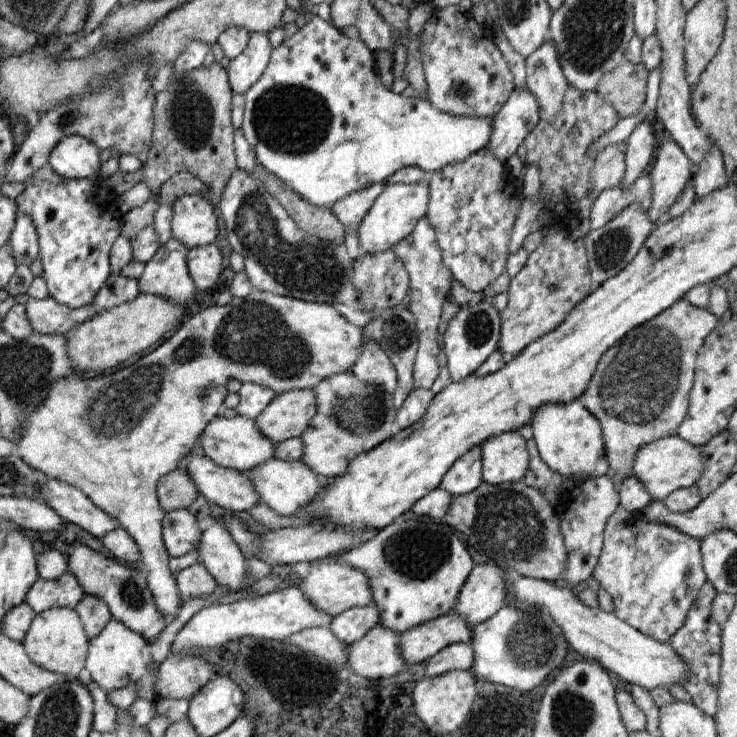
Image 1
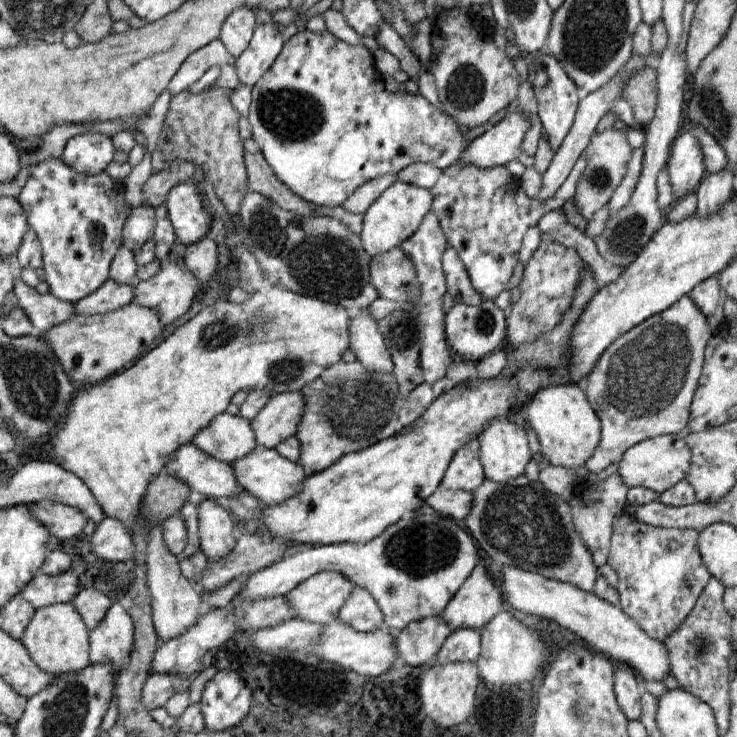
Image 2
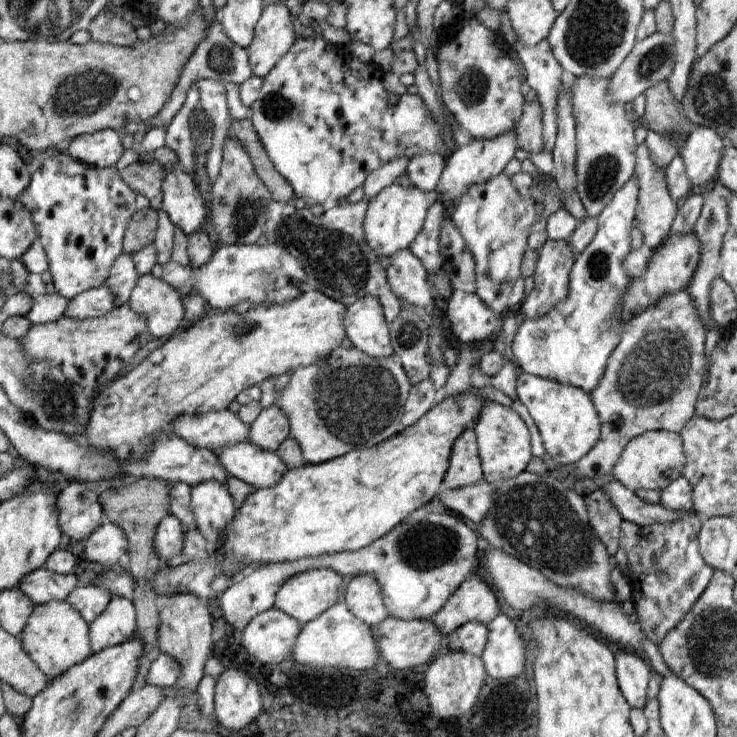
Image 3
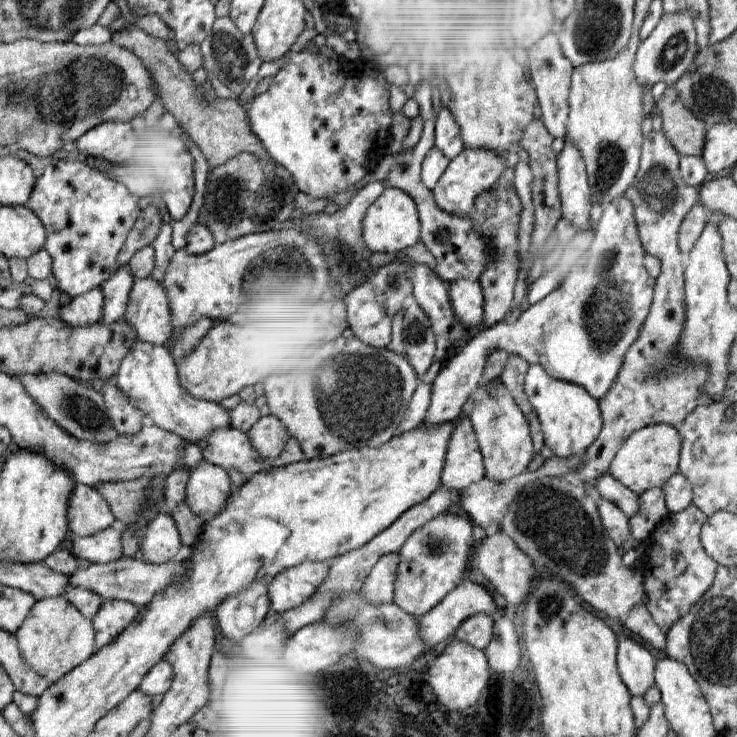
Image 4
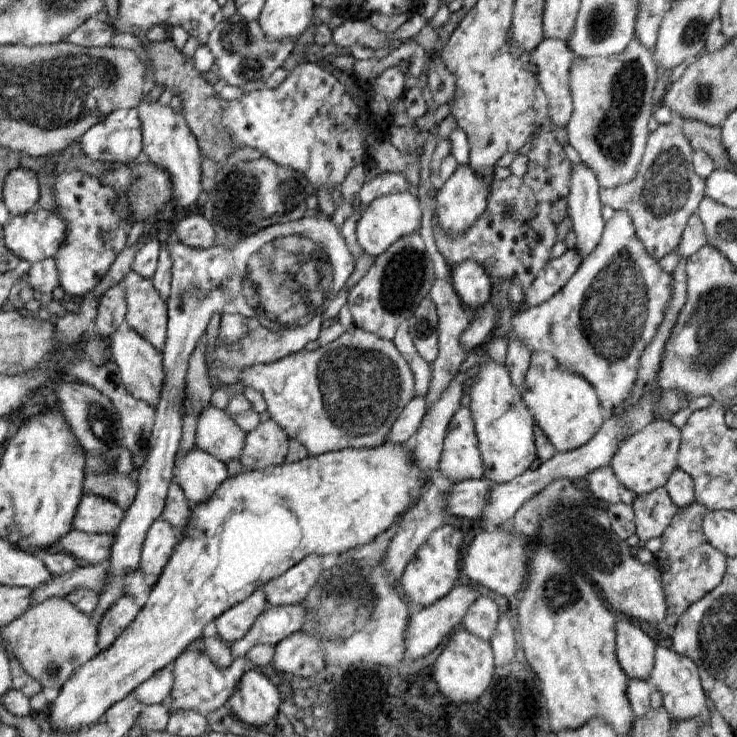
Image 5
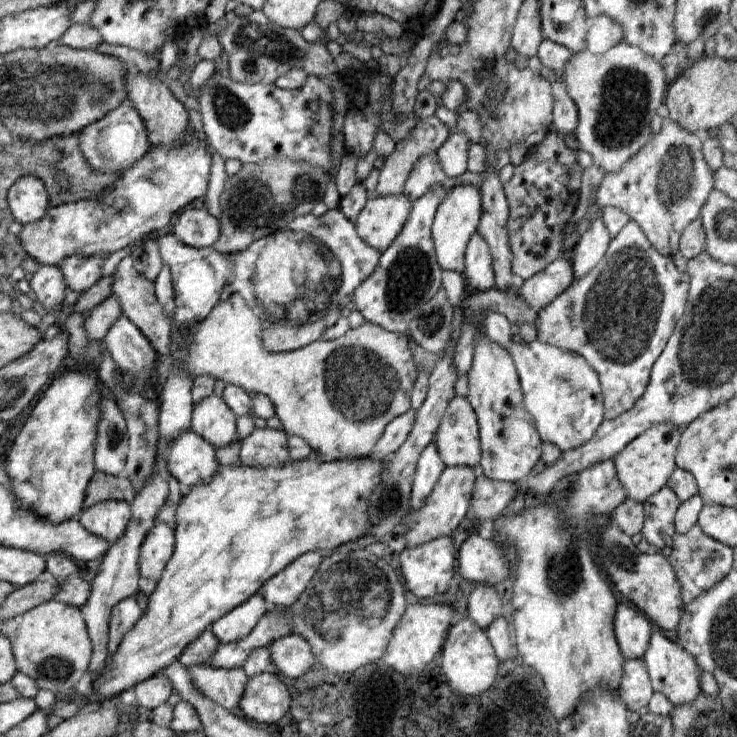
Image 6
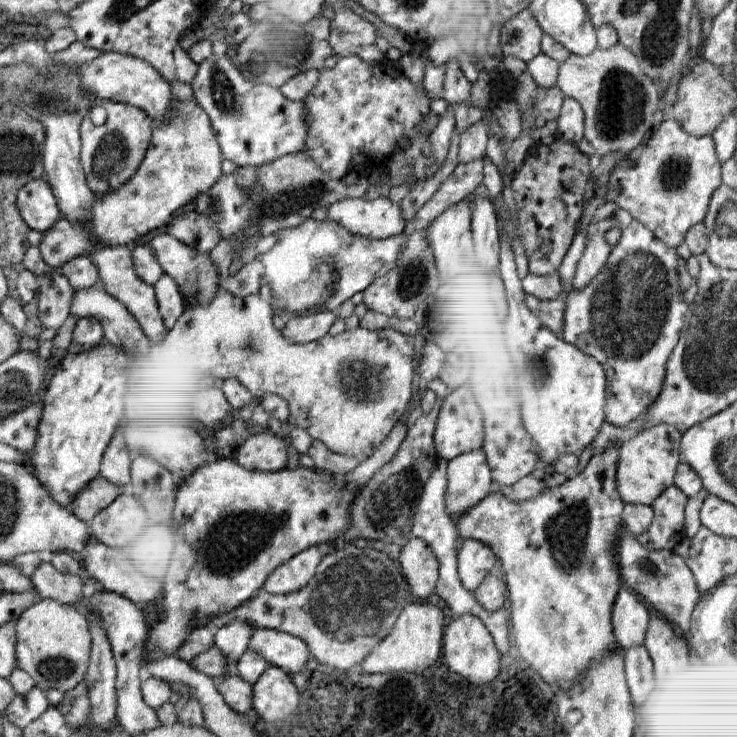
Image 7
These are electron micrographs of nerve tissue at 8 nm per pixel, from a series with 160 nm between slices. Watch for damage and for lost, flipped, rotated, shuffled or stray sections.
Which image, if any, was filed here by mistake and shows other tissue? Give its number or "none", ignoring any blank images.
none

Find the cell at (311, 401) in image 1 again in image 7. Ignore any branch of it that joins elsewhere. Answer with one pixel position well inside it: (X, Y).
(264, 452)

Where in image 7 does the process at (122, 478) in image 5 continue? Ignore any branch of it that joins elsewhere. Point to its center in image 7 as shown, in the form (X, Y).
(99, 494)

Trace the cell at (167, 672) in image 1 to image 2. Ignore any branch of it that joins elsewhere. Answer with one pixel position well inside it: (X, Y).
(159, 688)

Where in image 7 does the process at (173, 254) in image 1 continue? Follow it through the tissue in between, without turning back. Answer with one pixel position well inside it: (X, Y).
(116, 264)

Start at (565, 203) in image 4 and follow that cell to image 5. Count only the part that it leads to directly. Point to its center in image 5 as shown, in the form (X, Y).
(584, 198)

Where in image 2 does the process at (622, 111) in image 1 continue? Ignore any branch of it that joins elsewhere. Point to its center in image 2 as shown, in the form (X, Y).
(641, 91)

